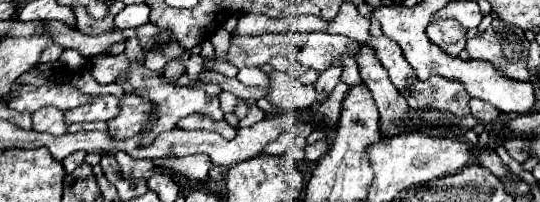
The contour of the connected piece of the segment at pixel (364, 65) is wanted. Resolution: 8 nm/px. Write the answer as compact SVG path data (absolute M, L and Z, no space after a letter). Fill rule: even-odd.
M361 44L355 60L357 60L363 84L371 90L373 100L379 108L381 132L385 136L403 132L409 126L407 122L401 120L401 118L407 118L409 114L407 100L399 94L399 90L389 80L389 74L379 62L379 58L375 56L375 50L369 44Z

